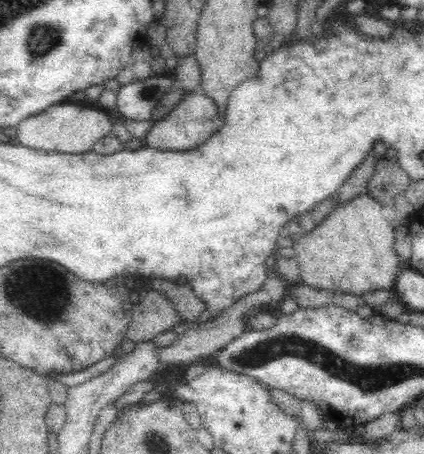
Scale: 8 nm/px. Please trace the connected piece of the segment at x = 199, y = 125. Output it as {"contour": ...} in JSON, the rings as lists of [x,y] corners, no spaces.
{"contour":[[[185,90],[180,100],[158,120],[151,122],[150,128],[144,137],[146,146],[155,149],[188,150],[205,139],[223,123],[212,97],[204,92]]]}

